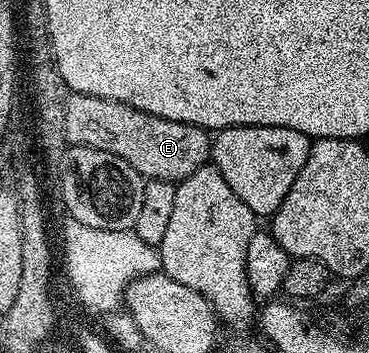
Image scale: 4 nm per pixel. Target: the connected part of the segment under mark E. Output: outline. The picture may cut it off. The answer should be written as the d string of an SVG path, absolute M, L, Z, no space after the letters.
M72 93L64 105L68 121L68 144L84 145L109 151L129 163L144 179L152 181L184 181L197 167L211 161L212 134L208 130L149 115L129 103L105 99L88 93Z

